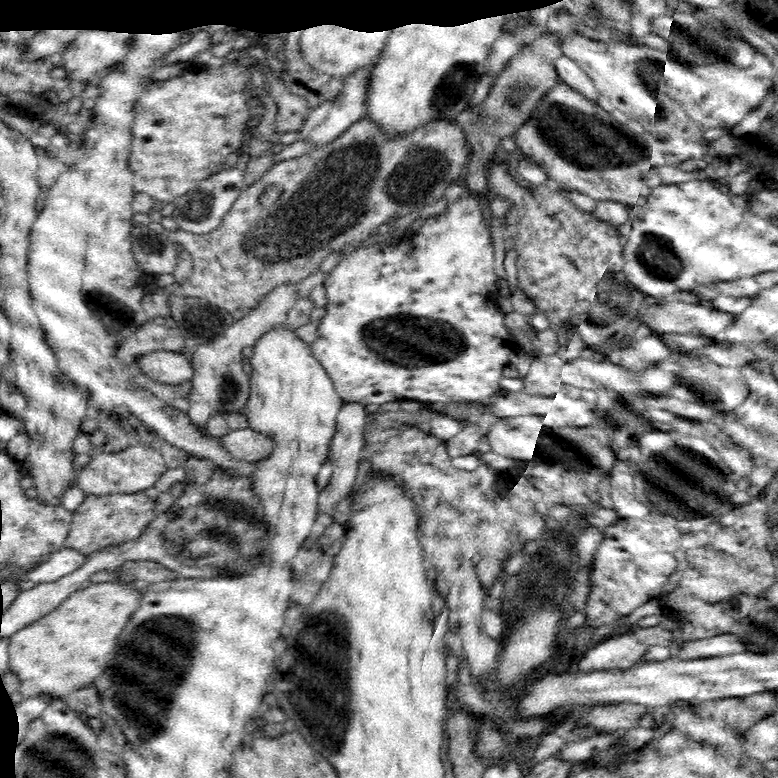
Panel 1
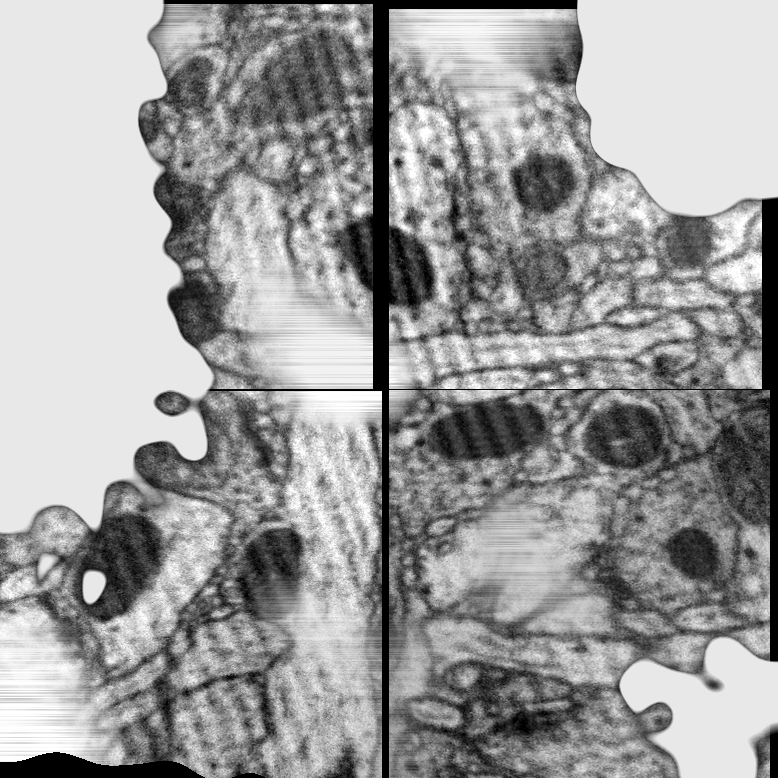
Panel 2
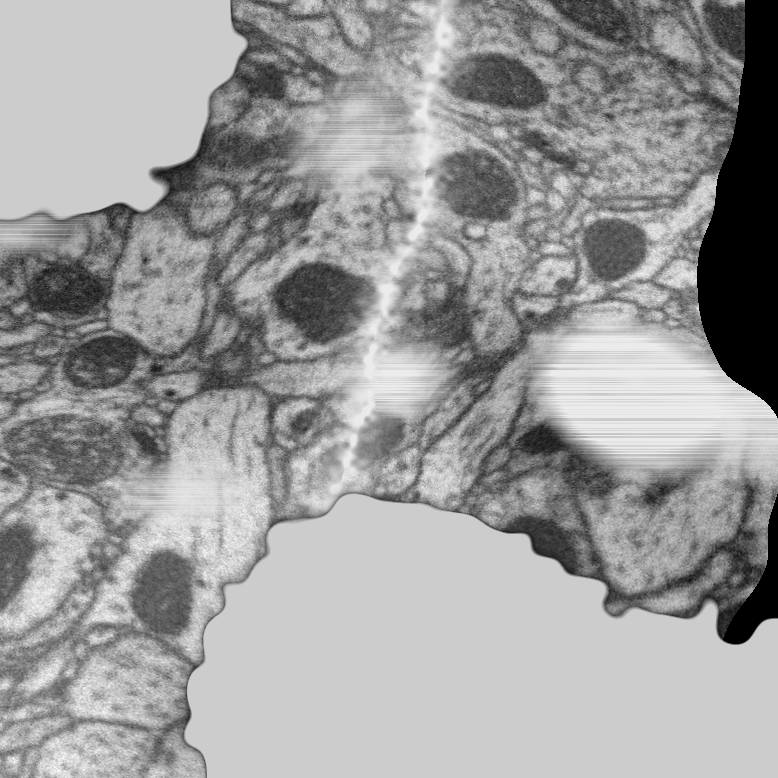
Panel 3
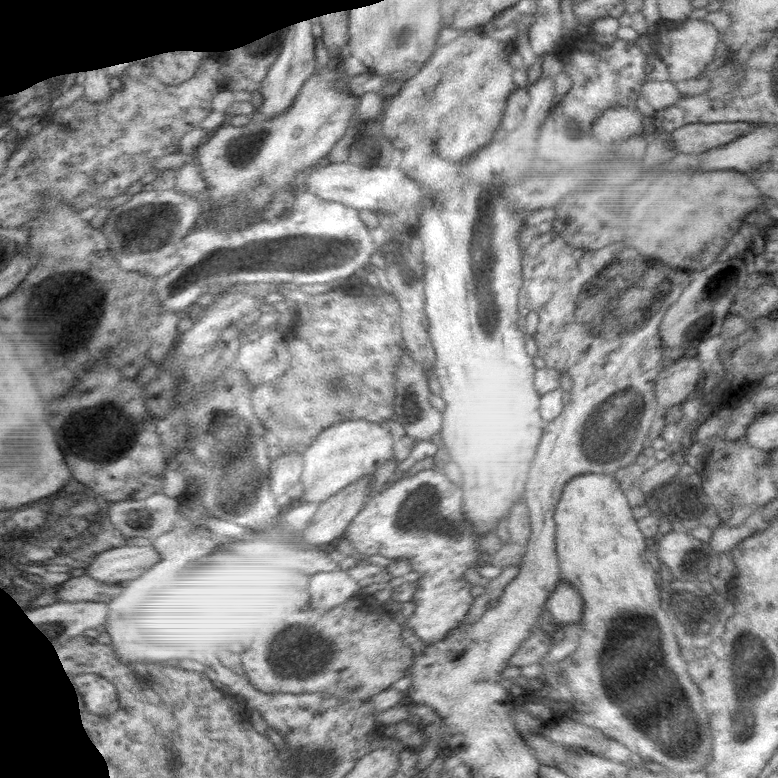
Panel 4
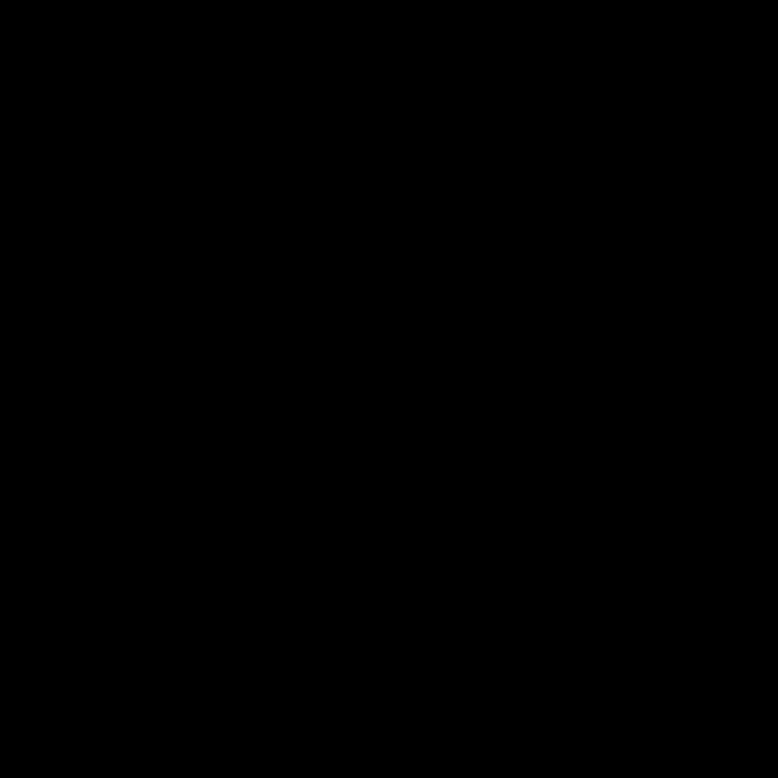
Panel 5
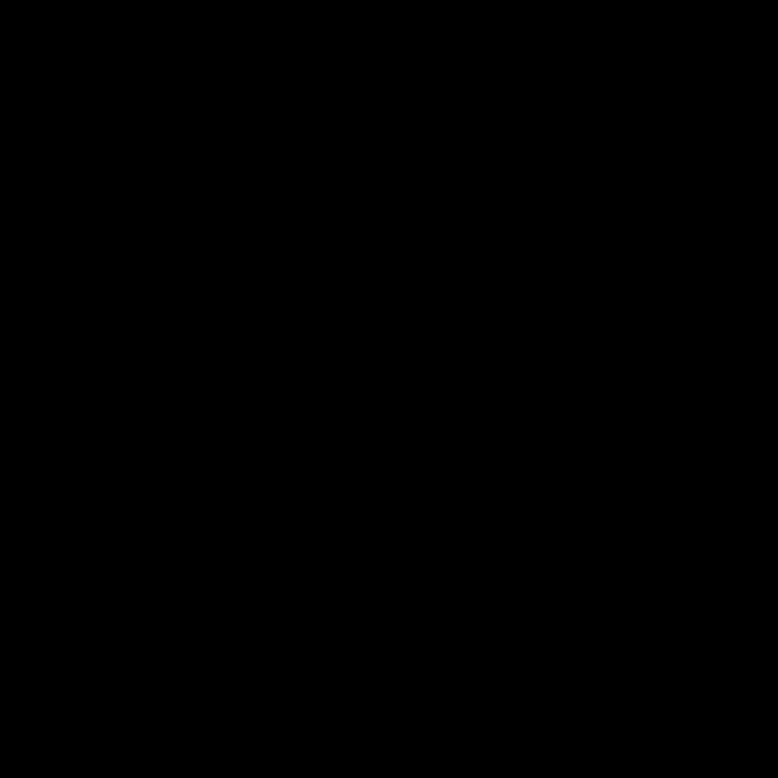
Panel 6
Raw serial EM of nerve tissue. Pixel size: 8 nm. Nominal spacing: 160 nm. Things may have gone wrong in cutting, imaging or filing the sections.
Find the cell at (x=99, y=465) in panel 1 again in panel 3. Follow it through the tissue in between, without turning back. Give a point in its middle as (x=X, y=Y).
(x=16, y=378)

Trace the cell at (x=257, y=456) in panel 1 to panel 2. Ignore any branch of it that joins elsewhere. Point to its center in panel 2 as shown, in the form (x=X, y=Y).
(x=418, y=365)

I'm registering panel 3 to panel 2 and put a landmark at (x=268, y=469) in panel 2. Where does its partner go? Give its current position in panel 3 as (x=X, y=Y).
(x=151, y=465)

